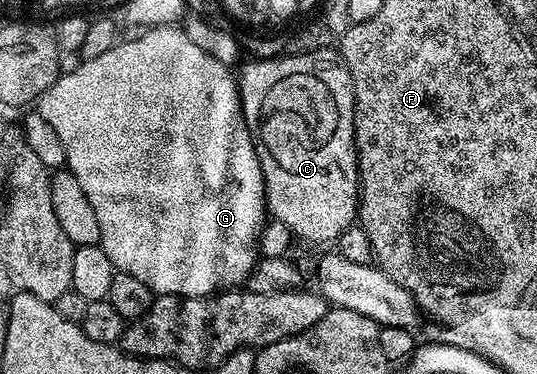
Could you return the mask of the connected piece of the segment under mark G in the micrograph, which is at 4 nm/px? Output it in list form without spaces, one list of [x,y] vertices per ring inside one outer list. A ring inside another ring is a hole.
[[[149,27],[141,31],[133,40],[121,39],[106,54],[98,54],[98,58],[84,60],[78,70],[66,74],[61,72],[38,101],[38,110],[50,126],[54,126],[58,138],[62,138],[62,146],[66,150],[64,159],[67,171],[78,178],[86,198],[90,198],[90,206],[94,206],[94,215],[98,217],[101,248],[106,250],[106,258],[110,258],[117,272],[134,274],[141,282],[150,286],[153,294],[161,296],[210,296],[221,290],[232,290],[243,285],[248,275],[256,266],[258,259],[258,241],[261,239],[266,223],[268,200],[264,196],[264,179],[262,166],[256,153],[254,133],[244,120],[244,105],[240,102],[240,86],[233,69],[229,65],[218,62],[218,58],[210,58],[206,50],[186,38],[183,27]]]

